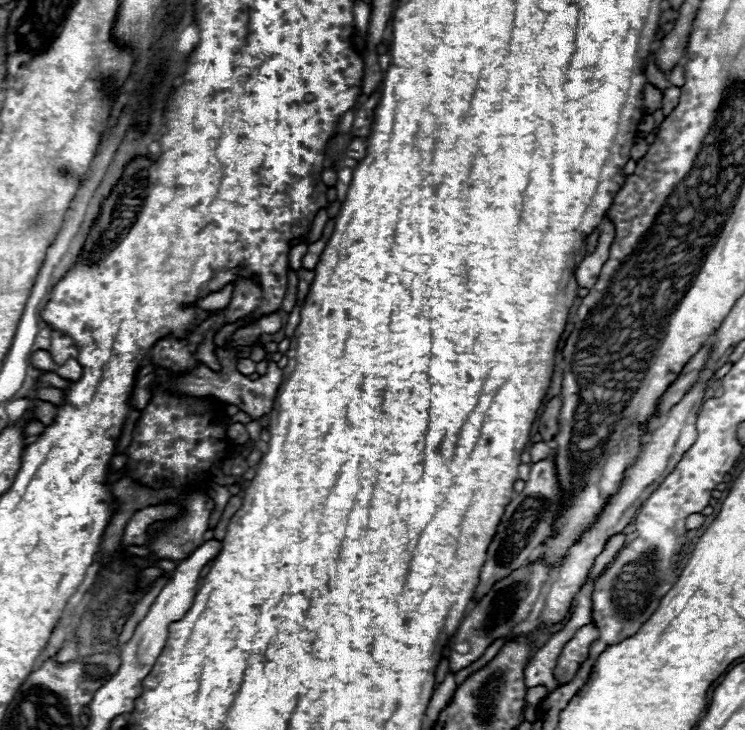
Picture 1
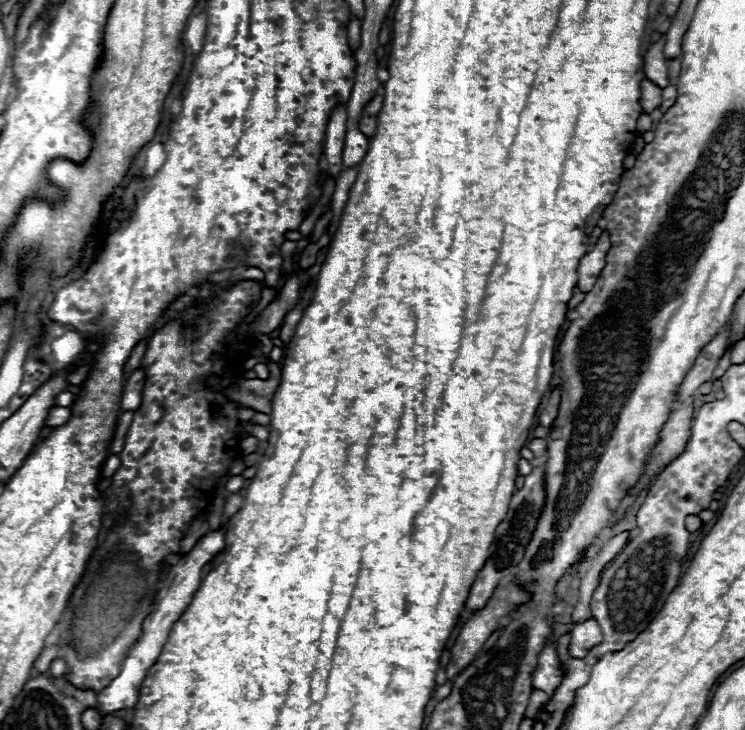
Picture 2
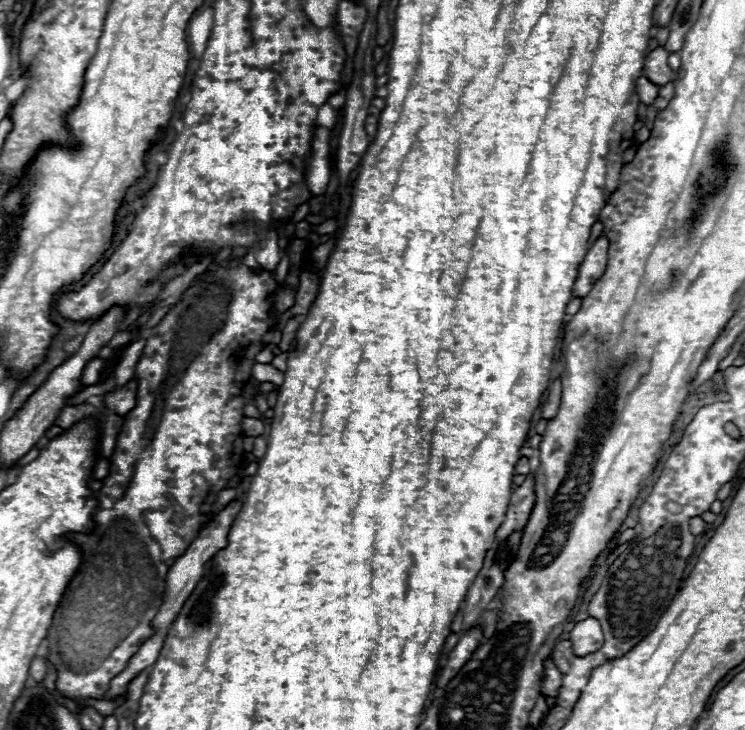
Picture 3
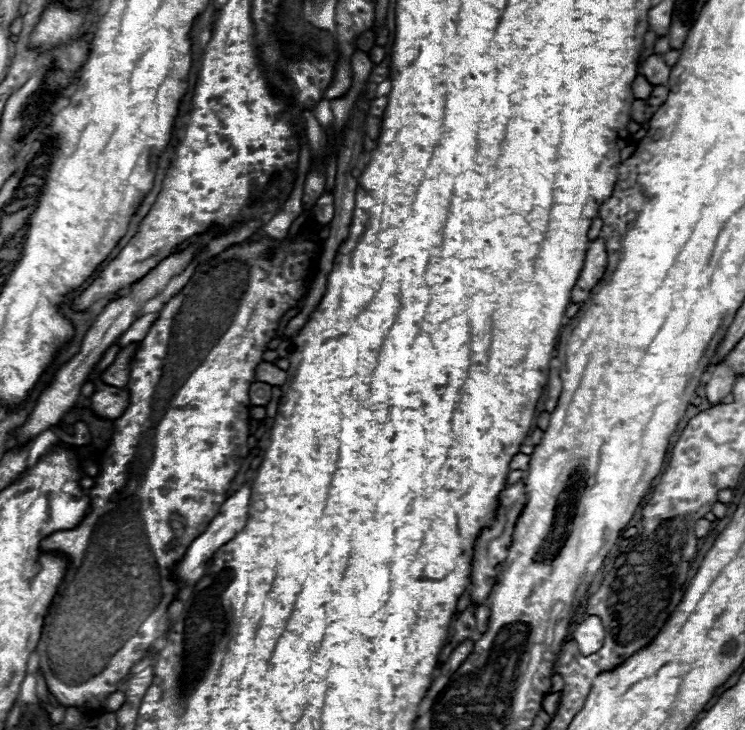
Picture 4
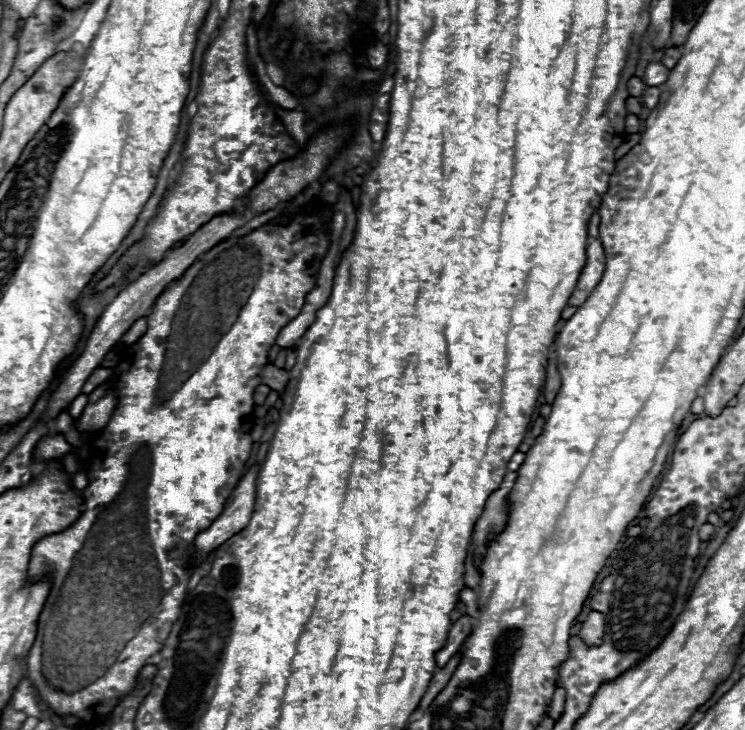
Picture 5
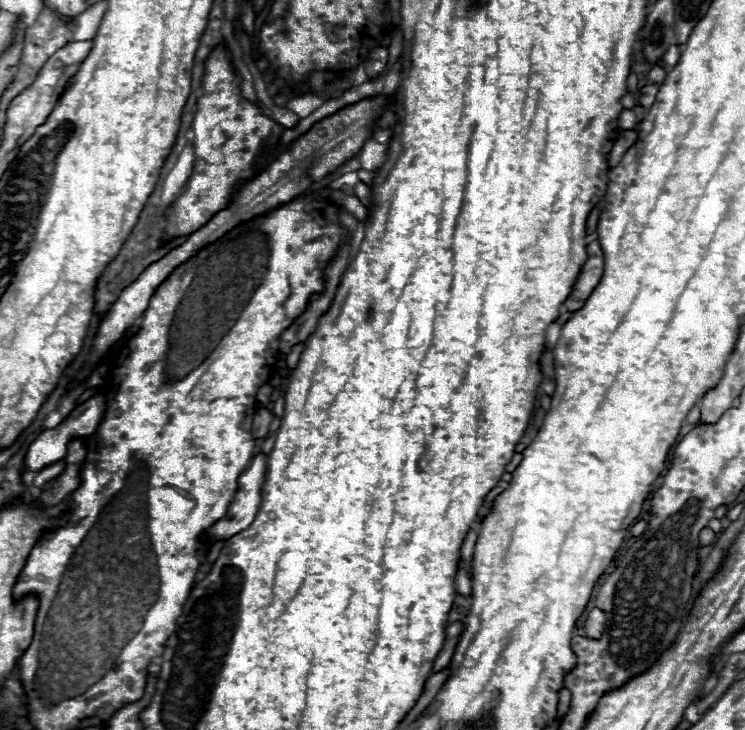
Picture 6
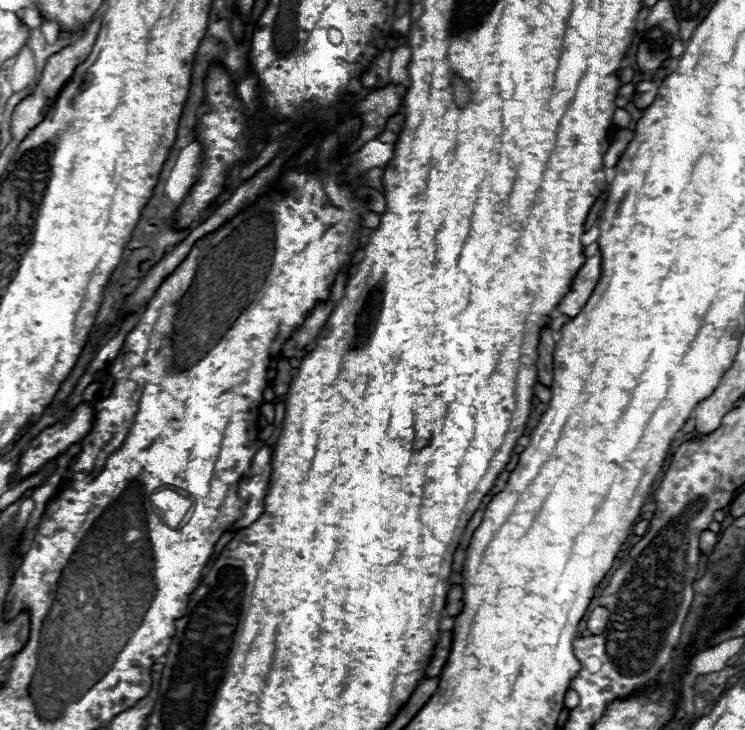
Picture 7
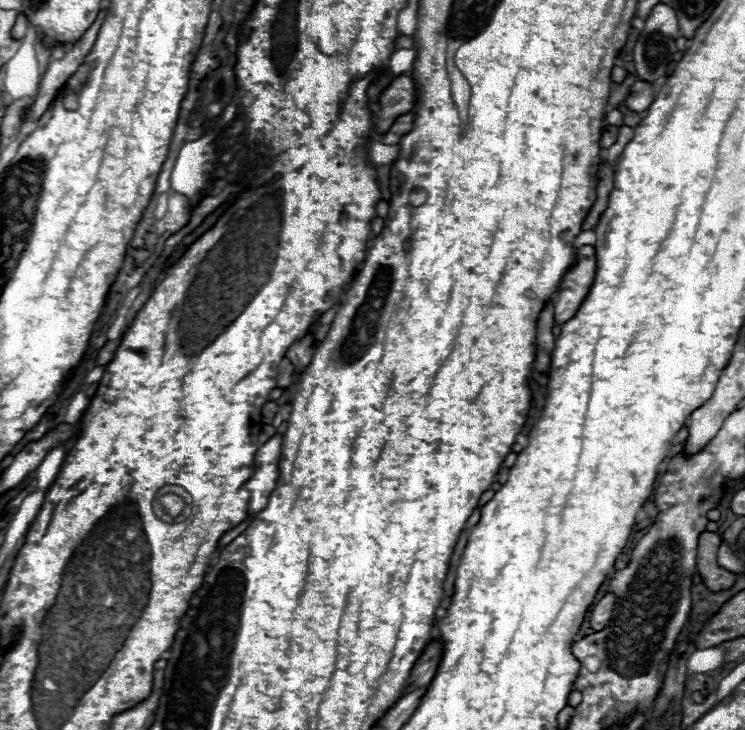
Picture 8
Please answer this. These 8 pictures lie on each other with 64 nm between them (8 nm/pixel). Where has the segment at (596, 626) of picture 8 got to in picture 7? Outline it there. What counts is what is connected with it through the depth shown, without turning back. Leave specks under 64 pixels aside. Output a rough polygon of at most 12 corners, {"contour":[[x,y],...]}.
{"contour":[[598,606],[588,616],[590,634],[602,634],[608,610]]}

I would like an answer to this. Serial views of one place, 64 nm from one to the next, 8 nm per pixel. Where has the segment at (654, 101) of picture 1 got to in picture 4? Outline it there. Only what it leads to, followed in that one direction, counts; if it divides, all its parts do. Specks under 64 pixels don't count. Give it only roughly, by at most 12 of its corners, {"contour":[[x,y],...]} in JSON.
{"contour":[[642,74],[634,80],[632,90],[640,100],[648,100],[654,86]]}

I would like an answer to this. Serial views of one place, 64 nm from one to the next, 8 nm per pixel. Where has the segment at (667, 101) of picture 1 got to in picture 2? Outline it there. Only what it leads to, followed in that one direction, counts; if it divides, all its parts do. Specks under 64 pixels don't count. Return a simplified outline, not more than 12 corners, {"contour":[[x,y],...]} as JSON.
{"contour":[[676,86],[662,88],[660,110],[666,112],[678,98]]}

